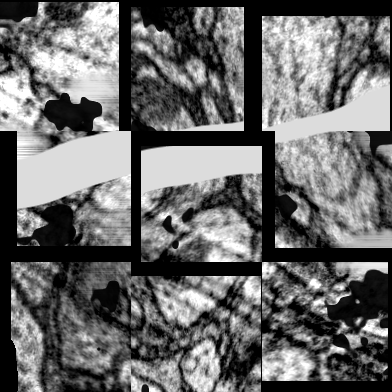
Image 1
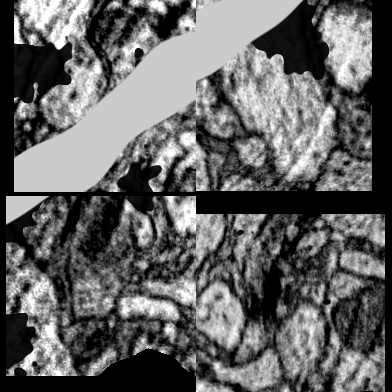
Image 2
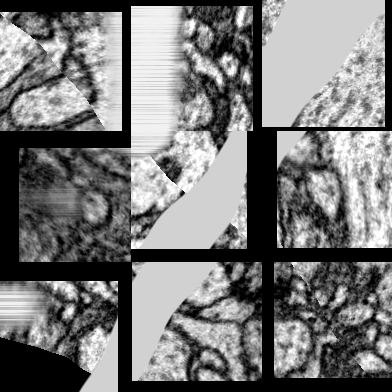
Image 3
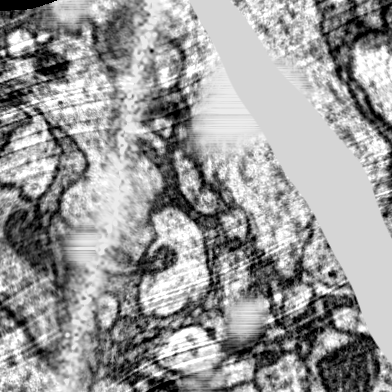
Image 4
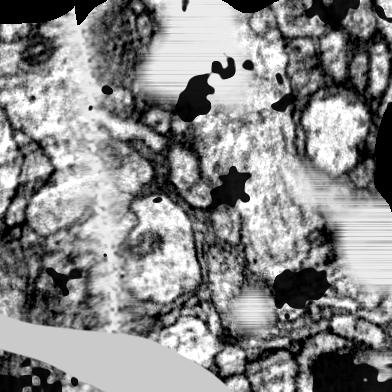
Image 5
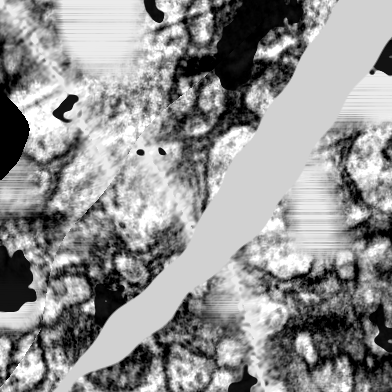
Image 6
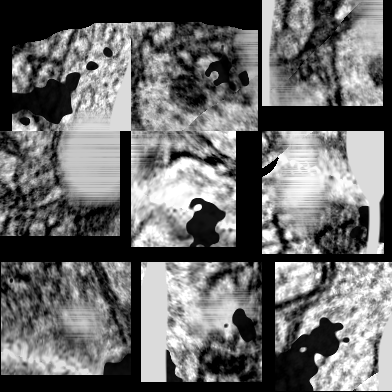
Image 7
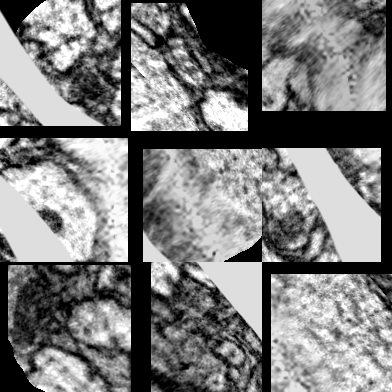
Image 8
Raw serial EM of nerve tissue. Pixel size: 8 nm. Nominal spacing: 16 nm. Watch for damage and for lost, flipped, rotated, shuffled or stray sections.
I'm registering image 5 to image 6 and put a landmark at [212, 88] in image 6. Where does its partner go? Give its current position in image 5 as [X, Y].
[184, 159]

